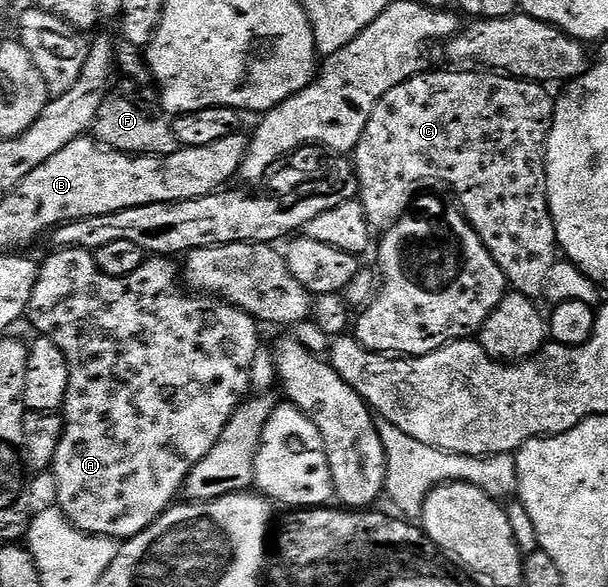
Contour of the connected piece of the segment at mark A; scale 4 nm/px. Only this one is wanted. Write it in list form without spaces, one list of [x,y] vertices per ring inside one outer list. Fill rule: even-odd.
[[[59,248],[50,253],[45,261],[43,259],[40,261],[27,320],[38,328],[36,331],[40,335],[51,338],[51,342],[55,342],[59,350],[63,350],[69,363],[69,381],[63,405],[65,433],[61,435],[59,450],[55,450],[51,469],[53,477],[59,482],[57,507],[79,530],[92,536],[109,536],[115,541],[124,542],[147,530],[147,526],[155,523],[165,513],[166,508],[178,499],[179,493],[185,487],[187,474],[191,474],[194,466],[203,462],[207,454],[211,454],[219,434],[223,434],[227,422],[240,408],[241,401],[250,395],[251,362],[255,362],[255,354],[259,351],[257,344],[259,324],[233,304],[226,304],[224,300],[208,294],[194,294],[182,287],[179,283],[179,264],[176,259],[150,255],[145,264],[139,266],[139,270],[135,270],[135,274],[120,280],[100,272],[97,268],[96,255],[88,248]]]

